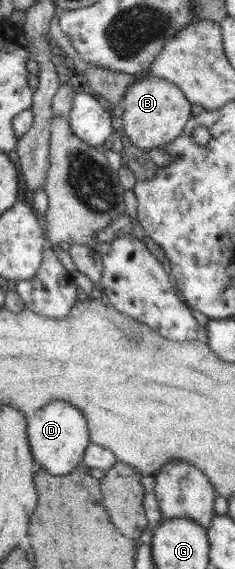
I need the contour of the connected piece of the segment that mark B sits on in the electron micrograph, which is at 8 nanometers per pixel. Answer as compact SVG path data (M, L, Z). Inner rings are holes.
M148 74L128 87L122 101L123 131L136 147L146 152L156 147L164 148L167 143L176 139L186 127L186 122L193 116L192 103L186 99L178 86Z

